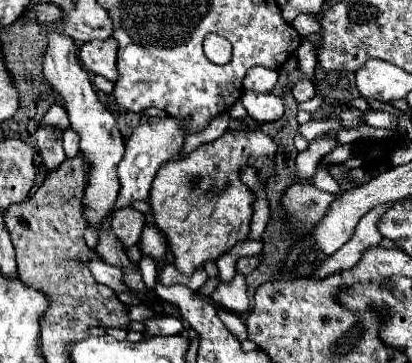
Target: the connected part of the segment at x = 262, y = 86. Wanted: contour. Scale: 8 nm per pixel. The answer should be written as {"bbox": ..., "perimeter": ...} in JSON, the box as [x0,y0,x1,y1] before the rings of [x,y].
{"bbox":[244,68,278,92],"perimeter":[[[250,68],[244,76],[244,88],[246,90],[256,90],[256,92],[270,92],[278,80],[278,72],[272,68]]]}

